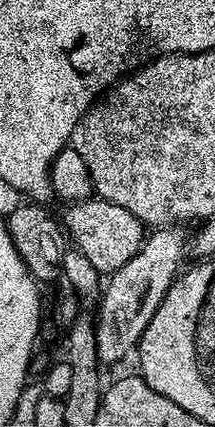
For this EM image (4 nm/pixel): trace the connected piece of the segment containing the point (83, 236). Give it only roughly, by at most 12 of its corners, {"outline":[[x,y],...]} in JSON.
{"outline":[[99,198],[65,207],[62,228],[94,270],[118,271],[146,225]]}

